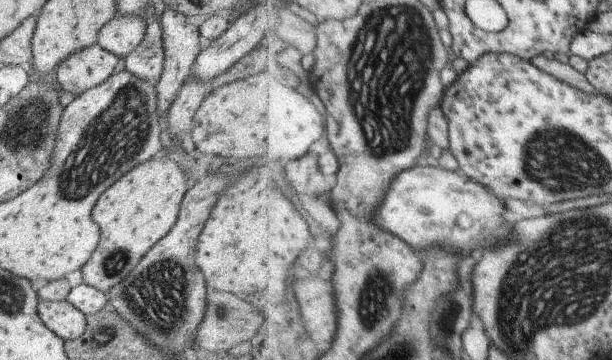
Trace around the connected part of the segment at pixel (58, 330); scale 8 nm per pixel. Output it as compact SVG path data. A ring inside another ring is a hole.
M65 300L38 302L38 316L64 344L78 338L85 329L85 314Z

